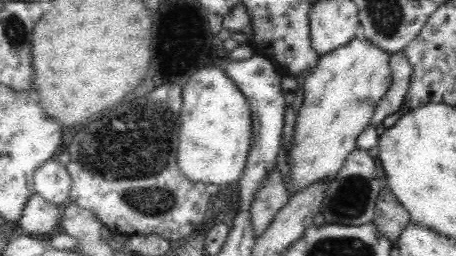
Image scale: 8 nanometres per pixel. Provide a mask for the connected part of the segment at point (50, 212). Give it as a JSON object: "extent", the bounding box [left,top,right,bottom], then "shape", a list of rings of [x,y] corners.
{"extent":[16,193,60,239],"shape":[[[35,193],[28,198],[16,225],[19,233],[47,239],[50,234],[54,234],[54,228],[59,225],[60,220],[60,210],[57,206],[46,202]]]}

